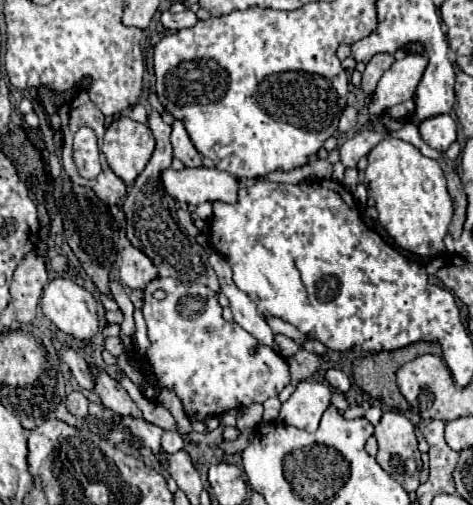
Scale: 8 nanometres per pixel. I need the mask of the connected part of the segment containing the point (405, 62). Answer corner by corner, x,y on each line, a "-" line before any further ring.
407,55
395,61
379,79
379,85
369,99
369,115
383,115
385,109
413,99
423,77
427,59
423,55

